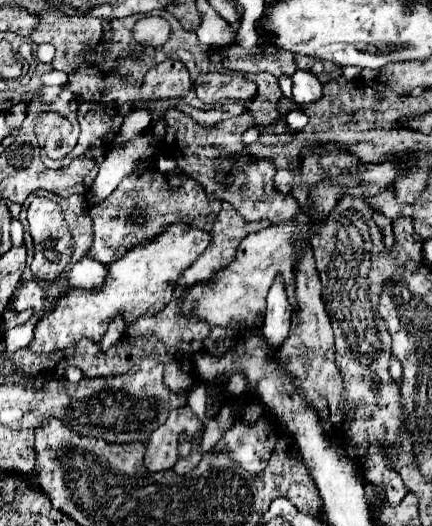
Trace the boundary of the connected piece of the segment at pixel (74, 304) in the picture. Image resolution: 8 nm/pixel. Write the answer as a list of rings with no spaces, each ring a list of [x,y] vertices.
[[[183,224],[167,226],[167,230],[147,246],[133,248],[121,260],[109,264],[107,282],[99,292],[73,290],[63,296],[57,304],[57,310],[37,322],[35,340],[29,350],[35,354],[51,354],[55,350],[69,348],[83,338],[99,342],[99,338],[103,338],[107,332],[111,316],[117,312],[125,314],[125,322],[133,322],[145,314],[161,312],[169,304],[169,292],[173,292],[183,270],[187,270],[187,266],[191,266],[191,262],[203,254],[209,242],[211,234],[205,230],[189,226],[183,232]]]

